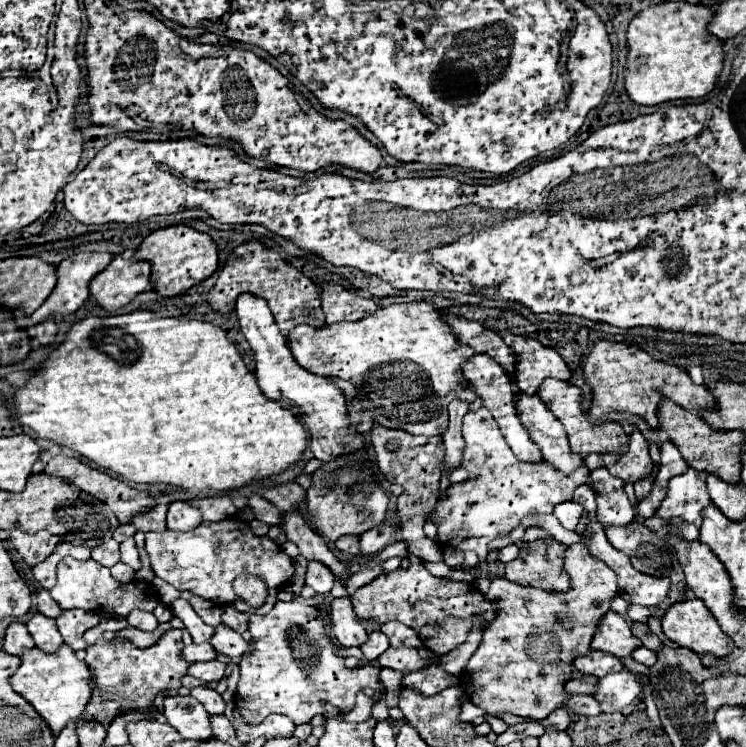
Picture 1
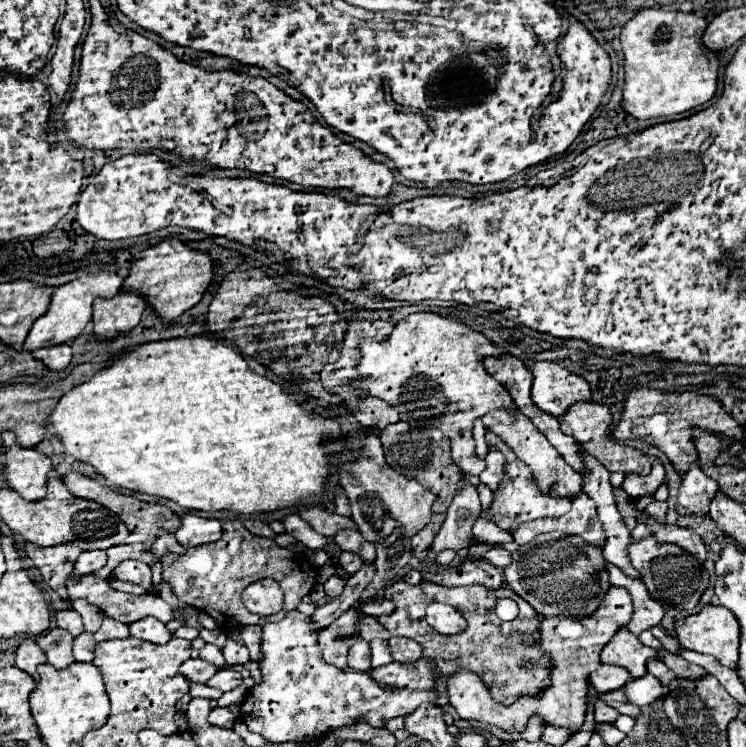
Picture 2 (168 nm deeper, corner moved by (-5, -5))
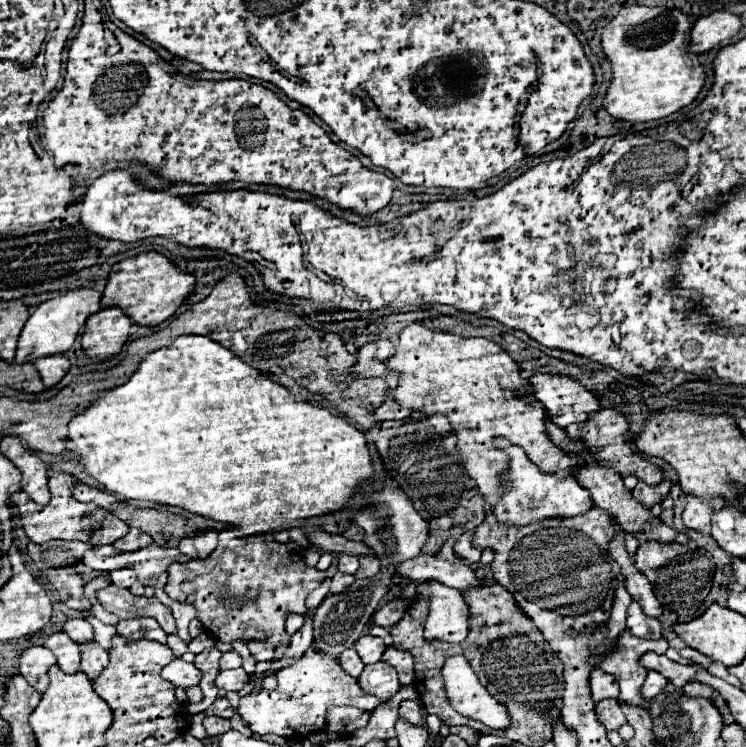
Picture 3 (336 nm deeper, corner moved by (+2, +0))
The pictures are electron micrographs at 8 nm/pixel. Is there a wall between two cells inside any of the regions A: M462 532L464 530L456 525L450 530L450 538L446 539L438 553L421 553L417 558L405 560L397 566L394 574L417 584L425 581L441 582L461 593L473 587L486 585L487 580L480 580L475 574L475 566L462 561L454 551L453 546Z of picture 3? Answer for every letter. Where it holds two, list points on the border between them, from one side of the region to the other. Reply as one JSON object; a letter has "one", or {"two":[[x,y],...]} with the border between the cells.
{"A":"one"}

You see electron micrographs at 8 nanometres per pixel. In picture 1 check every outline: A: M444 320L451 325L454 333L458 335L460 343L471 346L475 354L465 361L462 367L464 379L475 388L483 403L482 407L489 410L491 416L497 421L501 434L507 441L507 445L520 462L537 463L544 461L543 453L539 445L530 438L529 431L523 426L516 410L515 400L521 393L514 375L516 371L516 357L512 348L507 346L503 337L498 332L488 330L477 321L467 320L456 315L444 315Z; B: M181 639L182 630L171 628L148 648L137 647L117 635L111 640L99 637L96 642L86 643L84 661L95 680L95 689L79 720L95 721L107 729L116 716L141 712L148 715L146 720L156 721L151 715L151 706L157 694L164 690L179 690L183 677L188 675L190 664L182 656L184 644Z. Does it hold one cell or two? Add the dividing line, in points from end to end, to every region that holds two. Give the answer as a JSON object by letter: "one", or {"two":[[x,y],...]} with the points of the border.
{"A":{"two":[[475,353],[485,353],[502,368],[510,380],[511,393],[515,398]]},"B":"one"}

